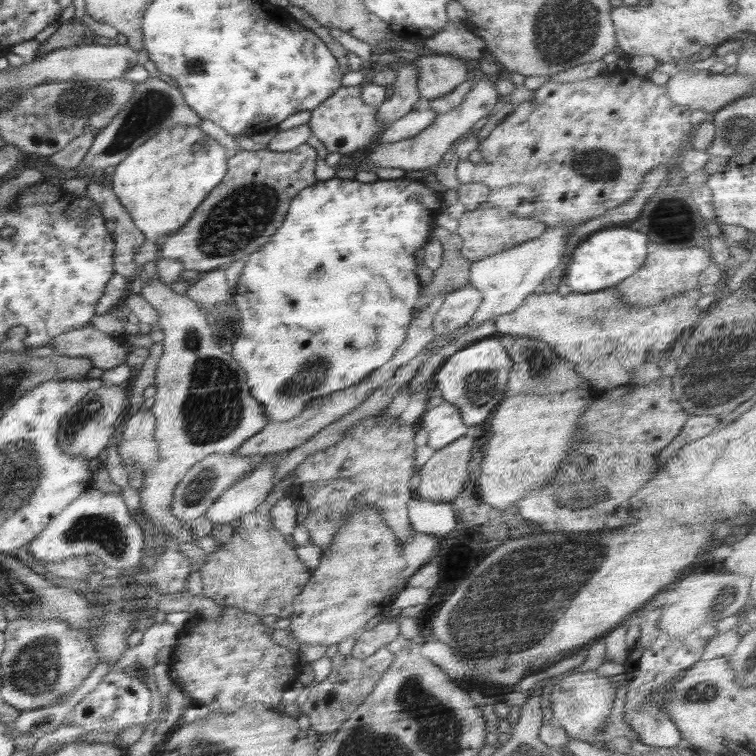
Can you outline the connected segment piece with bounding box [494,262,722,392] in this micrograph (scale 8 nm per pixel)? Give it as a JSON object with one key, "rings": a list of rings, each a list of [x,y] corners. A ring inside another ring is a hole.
{"rings":[[[712,262],[700,274],[698,286],[694,290],[678,294],[676,298],[666,298],[666,300],[662,300],[656,306],[650,306],[646,310],[626,310],[622,306],[620,296],[614,292],[614,287],[589,293],[570,293],[566,296],[562,296],[558,292],[544,293],[542,289],[539,289],[528,295],[520,307],[512,310],[512,312],[498,315],[494,319],[496,334],[506,341],[522,336],[542,340],[554,349],[556,355],[560,355],[570,363],[574,362],[574,366],[576,366],[574,371],[580,372],[578,375],[584,376],[584,380],[589,380],[591,388],[595,391],[612,390],[622,385],[634,383],[635,380],[632,376],[639,374],[636,370],[652,355],[661,363],[668,359],[670,350],[675,347],[675,343],[680,339],[682,332],[691,330],[706,313],[706,310],[696,308],[696,301],[703,296],[700,287],[706,284],[716,284],[722,278],[720,274],[722,274],[722,267]]]}

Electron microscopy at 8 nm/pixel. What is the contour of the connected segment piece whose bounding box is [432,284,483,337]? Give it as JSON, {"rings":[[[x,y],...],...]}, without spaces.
{"rings":[[[470,284],[450,292],[434,315],[432,330],[435,337],[467,324],[482,301],[482,292]]]}

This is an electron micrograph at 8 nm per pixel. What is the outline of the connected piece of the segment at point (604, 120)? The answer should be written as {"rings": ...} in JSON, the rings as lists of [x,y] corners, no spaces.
{"rings":[[[599,75],[588,80],[580,80],[577,82],[556,84],[548,81],[541,88],[534,92],[532,102],[536,104],[522,102],[516,106],[514,112],[502,120],[500,124],[490,132],[490,135],[478,145],[478,152],[482,154],[482,162],[490,164],[490,172],[482,180],[485,186],[488,186],[489,196],[487,197],[487,204],[493,207],[505,208],[508,212],[519,217],[536,217],[540,221],[546,223],[548,227],[570,227],[572,225],[585,224],[592,220],[592,215],[600,216],[602,211],[609,208],[612,209],[618,205],[622,205],[624,200],[628,200],[632,196],[632,192],[638,191],[644,175],[656,168],[659,164],[668,164],[673,156],[680,155],[680,147],[682,138],[695,130],[695,126],[691,124],[690,116],[691,109],[689,106],[683,104],[676,104],[672,102],[667,96],[666,86],[657,86],[648,79],[632,76],[632,78],[622,78],[618,76]]]}

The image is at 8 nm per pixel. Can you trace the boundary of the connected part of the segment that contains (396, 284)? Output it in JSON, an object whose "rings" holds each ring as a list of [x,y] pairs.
{"rings":[[[335,176],[329,180],[317,181],[317,184],[301,191],[292,200],[286,218],[268,243],[247,256],[241,277],[235,286],[236,292],[233,293],[234,304],[238,307],[242,320],[242,333],[233,344],[231,354],[246,373],[250,395],[262,403],[264,415],[270,422],[290,420],[300,415],[304,407],[312,403],[312,399],[358,384],[376,368],[387,363],[396,349],[404,343],[409,324],[416,314],[416,303],[422,287],[416,273],[416,252],[424,248],[434,235],[433,230],[437,226],[436,217],[443,212],[442,203],[442,197],[434,190],[430,190],[425,181],[412,180],[404,176],[400,179],[362,183],[354,178],[341,179]]]}

